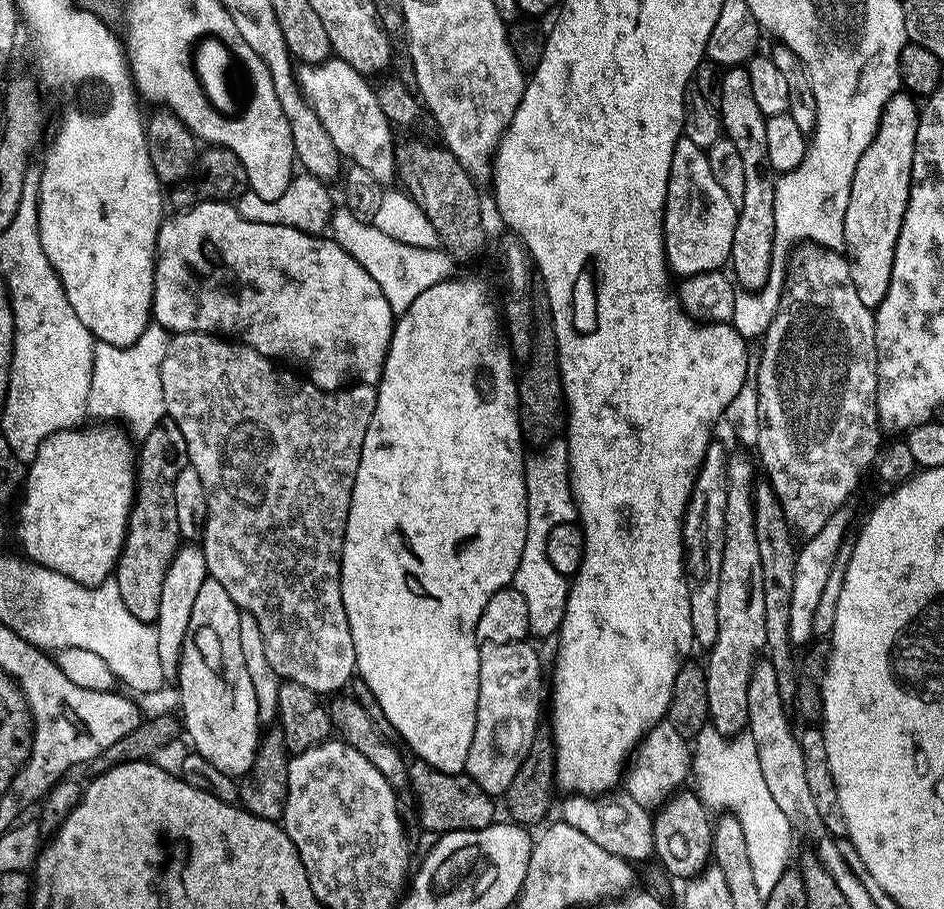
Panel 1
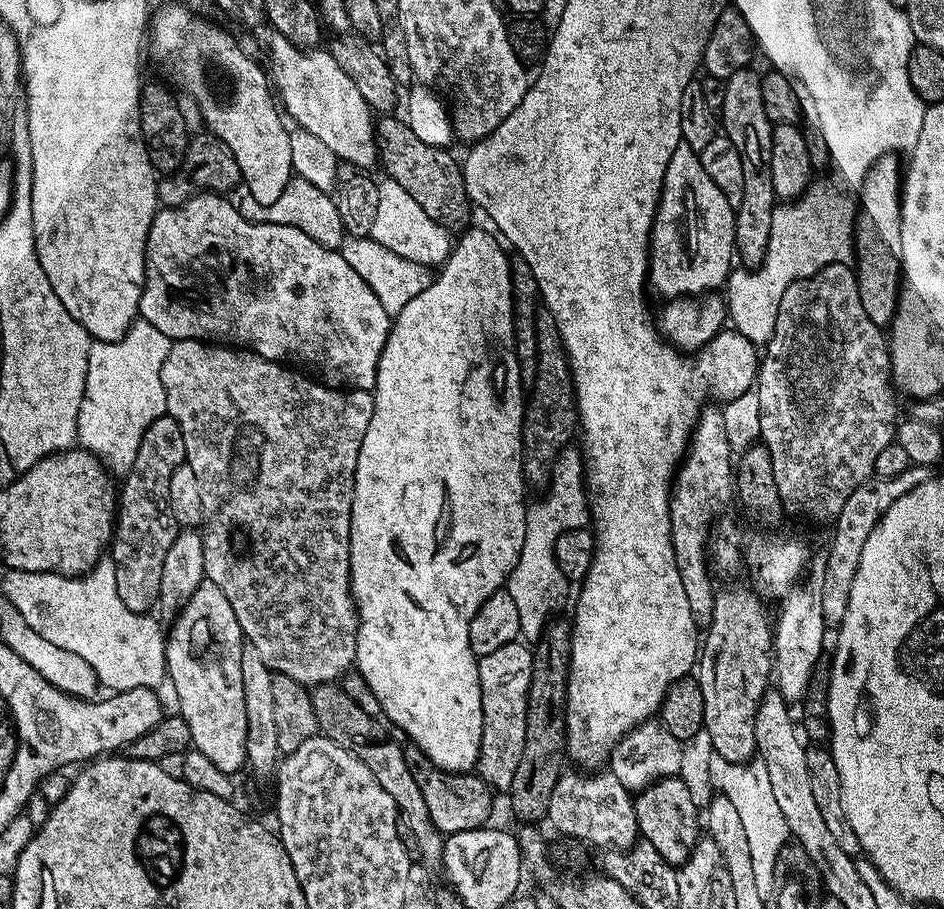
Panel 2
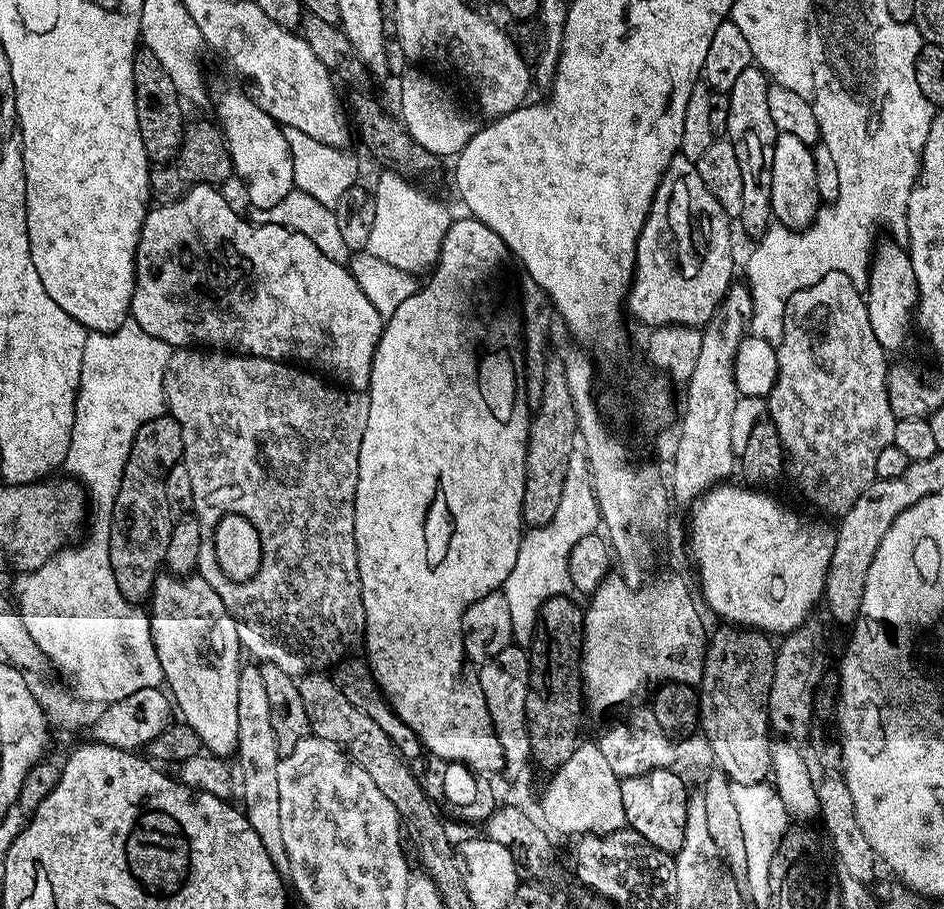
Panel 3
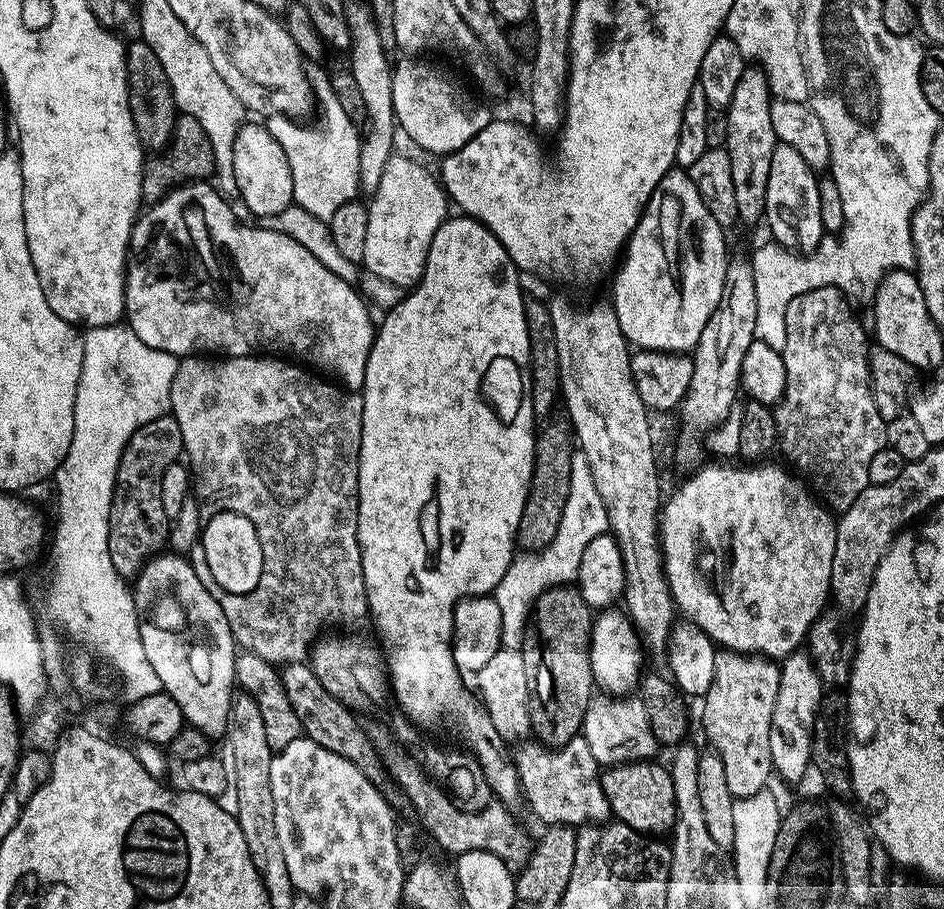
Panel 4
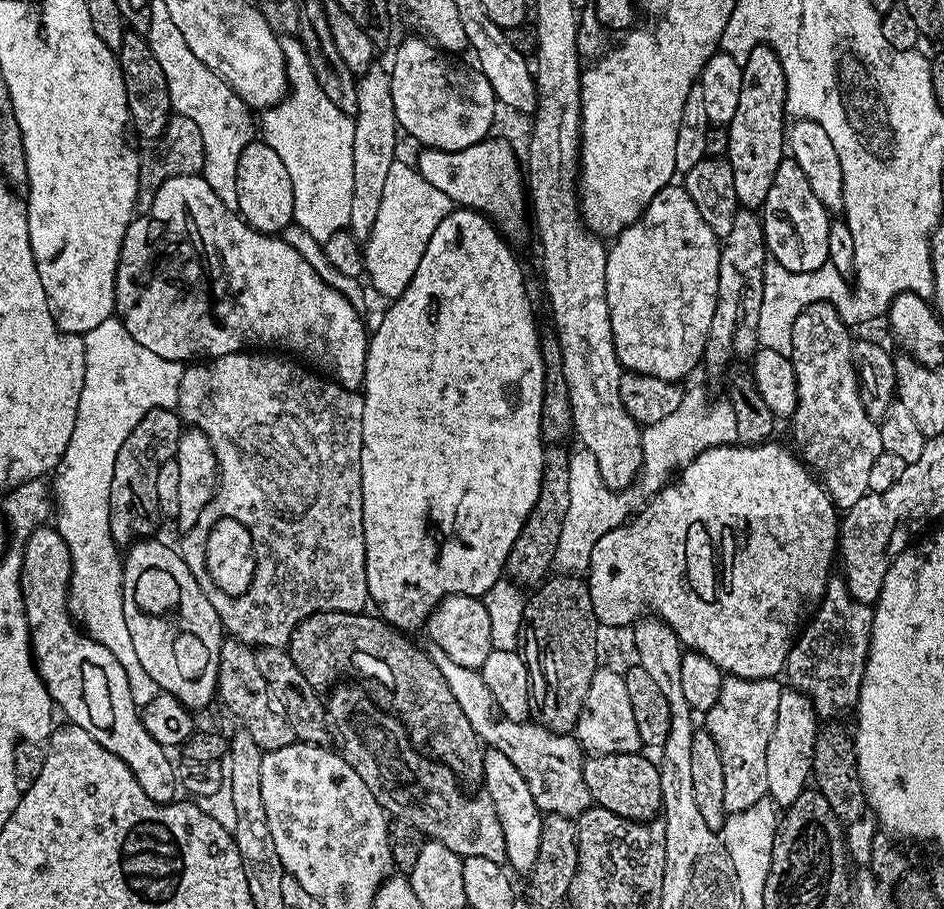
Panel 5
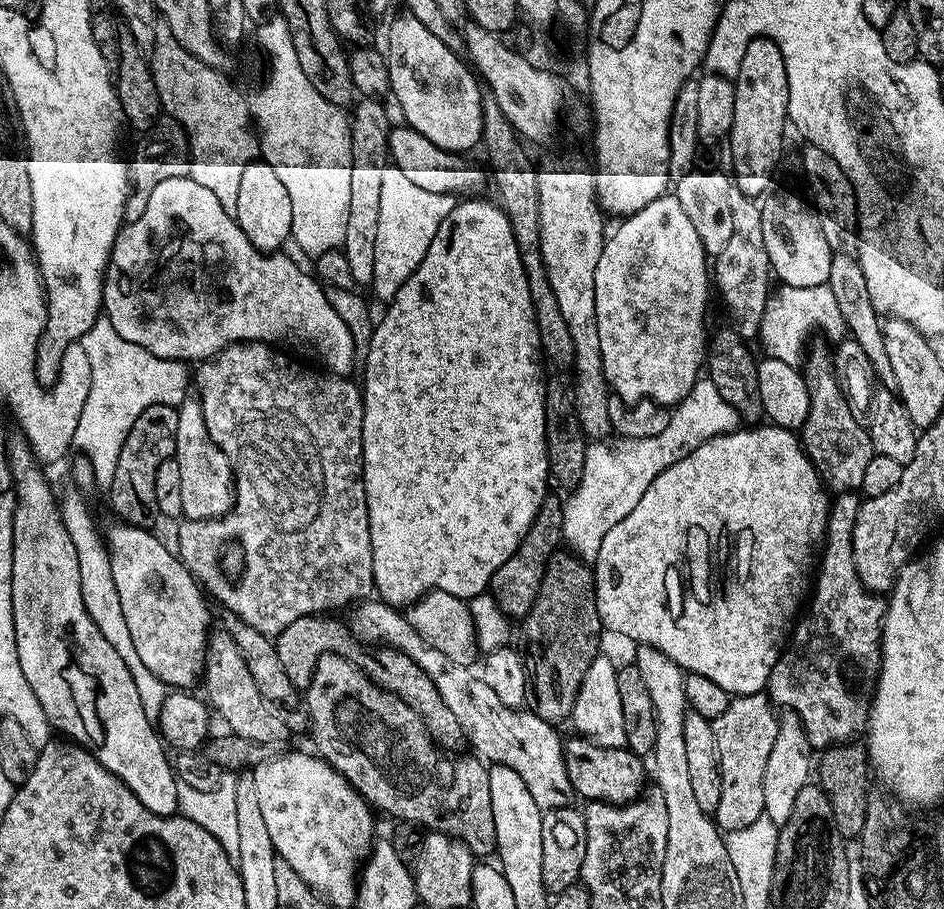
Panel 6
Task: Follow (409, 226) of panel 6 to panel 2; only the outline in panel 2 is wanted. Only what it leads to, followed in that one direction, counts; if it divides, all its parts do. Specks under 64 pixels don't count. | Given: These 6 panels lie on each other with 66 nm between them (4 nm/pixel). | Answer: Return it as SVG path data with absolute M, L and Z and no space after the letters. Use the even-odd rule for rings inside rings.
M387 178L379 181L378 214L375 215L370 236L382 246L386 246L386 250L394 250L394 254L402 254L402 258L410 258L410 262L429 266L443 265L452 253L454 243L453 233L448 228L430 218L430 215L422 210L422 206L414 202L397 182Z

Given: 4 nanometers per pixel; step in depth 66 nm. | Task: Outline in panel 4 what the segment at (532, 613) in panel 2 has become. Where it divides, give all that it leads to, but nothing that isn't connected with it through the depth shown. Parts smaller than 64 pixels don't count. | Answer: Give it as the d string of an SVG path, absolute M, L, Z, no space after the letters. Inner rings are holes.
M578 450L570 462L570 498L566 498L566 510L562 510L562 523L558 526L558 534L554 534L554 542L539 550L524 550L513 555L512 565L502 574L502 582L496 587L494 595L502 618L503 647L523 649L536 599L546 589L559 584L575 585L586 546L608 531L608 507L598 494L598 486L594 486L594 474L590 474L586 454Z

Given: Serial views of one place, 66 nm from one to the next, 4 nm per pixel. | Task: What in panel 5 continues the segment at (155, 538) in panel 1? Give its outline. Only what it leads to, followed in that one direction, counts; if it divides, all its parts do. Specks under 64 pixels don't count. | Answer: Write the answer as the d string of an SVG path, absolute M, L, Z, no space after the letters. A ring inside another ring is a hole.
M162 408L150 410L150 414L146 414L146 418L142 418L130 430L130 436L126 438L126 442L123 442L115 459L114 476L110 485L109 526L112 531L113 545L131 546L138 540L146 540L157 535L156 527L162 523L160 507L158 506L158 470L162 470L162 466L167 460L175 457L181 431L182 421L179 411Z

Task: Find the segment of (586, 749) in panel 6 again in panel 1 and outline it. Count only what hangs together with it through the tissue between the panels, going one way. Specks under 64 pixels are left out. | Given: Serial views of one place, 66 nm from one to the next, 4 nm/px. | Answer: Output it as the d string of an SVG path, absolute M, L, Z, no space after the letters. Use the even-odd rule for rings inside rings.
M677 791L659 808L652 817L652 833L654 834L655 859L672 876L691 878L697 872L703 872L710 863L712 855L713 821L708 821L709 809L704 807L695 791Z

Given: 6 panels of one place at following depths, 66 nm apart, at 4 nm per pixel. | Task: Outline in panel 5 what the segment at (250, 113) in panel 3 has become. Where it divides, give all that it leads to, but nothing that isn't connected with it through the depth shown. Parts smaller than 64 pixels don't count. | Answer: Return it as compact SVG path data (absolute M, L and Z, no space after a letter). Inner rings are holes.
M253 142L242 150L237 168L237 209L251 228L269 234L280 234L288 224L293 223L292 203L294 190L282 158L263 142Z

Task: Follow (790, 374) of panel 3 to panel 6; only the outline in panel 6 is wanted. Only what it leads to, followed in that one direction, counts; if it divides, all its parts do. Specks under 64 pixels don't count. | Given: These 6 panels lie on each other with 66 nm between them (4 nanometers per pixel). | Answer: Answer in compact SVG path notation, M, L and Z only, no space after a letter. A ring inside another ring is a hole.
M816 348L813 352L811 349L806 360L806 379L810 412L802 429L804 453L816 467L820 479L833 493L859 490L866 466L874 454L872 438L867 427L852 413L852 405L848 403L848 397L842 391L834 371L834 360L829 349L828 352L824 348Z

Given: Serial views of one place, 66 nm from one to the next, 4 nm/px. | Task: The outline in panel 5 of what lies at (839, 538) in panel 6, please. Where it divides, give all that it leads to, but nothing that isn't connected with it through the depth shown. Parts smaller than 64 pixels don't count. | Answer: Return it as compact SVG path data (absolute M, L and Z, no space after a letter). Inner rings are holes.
M843 578L829 580L823 602L803 625L786 665L786 677L792 683L789 685L807 696L817 717L836 716L847 708L855 709L860 700L871 637L872 608L855 600Z

